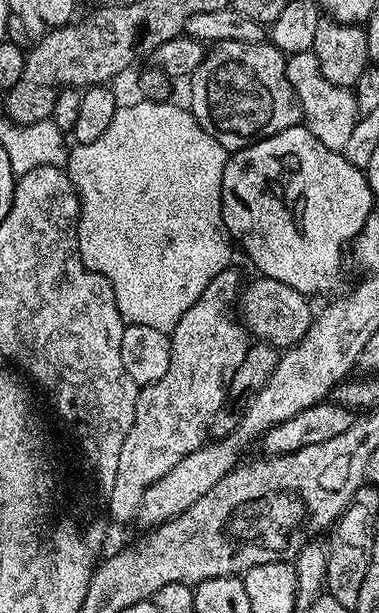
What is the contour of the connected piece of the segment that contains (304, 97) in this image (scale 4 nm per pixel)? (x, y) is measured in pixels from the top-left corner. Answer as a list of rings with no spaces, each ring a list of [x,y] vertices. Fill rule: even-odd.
[[[299,51],[296,55],[286,56],[289,85],[293,85],[295,96],[299,99],[299,110],[302,122],[325,145],[325,149],[343,152],[349,136],[353,133],[353,125],[359,120],[359,110],[355,100],[355,92],[350,87],[333,85],[333,81],[325,81],[325,73],[321,73],[321,65],[314,51]]]

